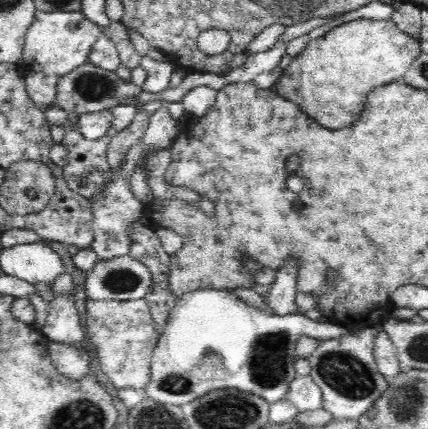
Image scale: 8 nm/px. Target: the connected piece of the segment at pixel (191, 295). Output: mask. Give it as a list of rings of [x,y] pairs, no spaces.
[[[196,289],[178,297],[171,315],[160,331],[160,338],[153,351],[149,383],[143,387],[147,397],[162,404],[183,406],[213,389],[240,389],[260,395],[269,403],[285,397],[295,376],[296,343],[301,336],[316,340],[337,339],[349,333],[345,325],[329,321],[315,322],[304,314],[266,314],[259,308],[248,306],[228,289]]]

